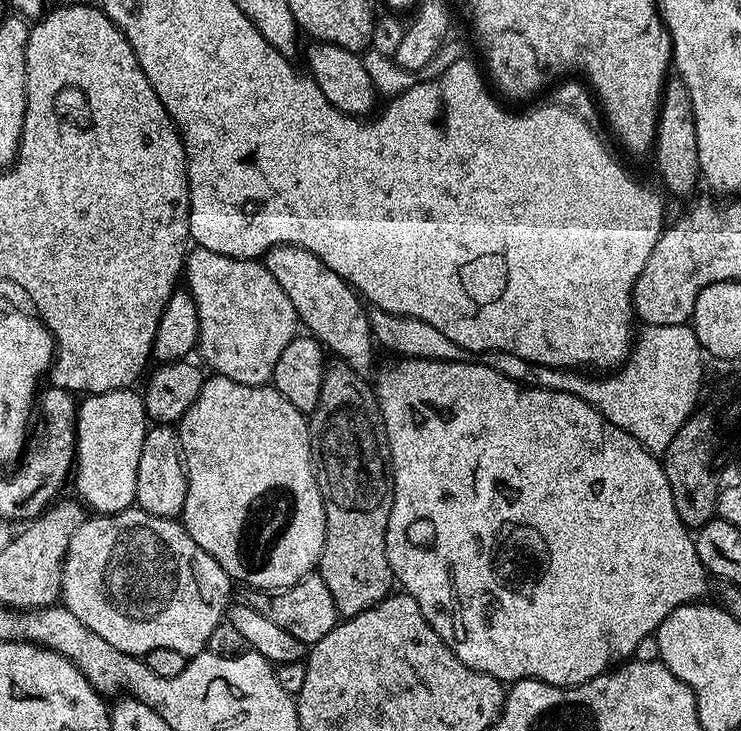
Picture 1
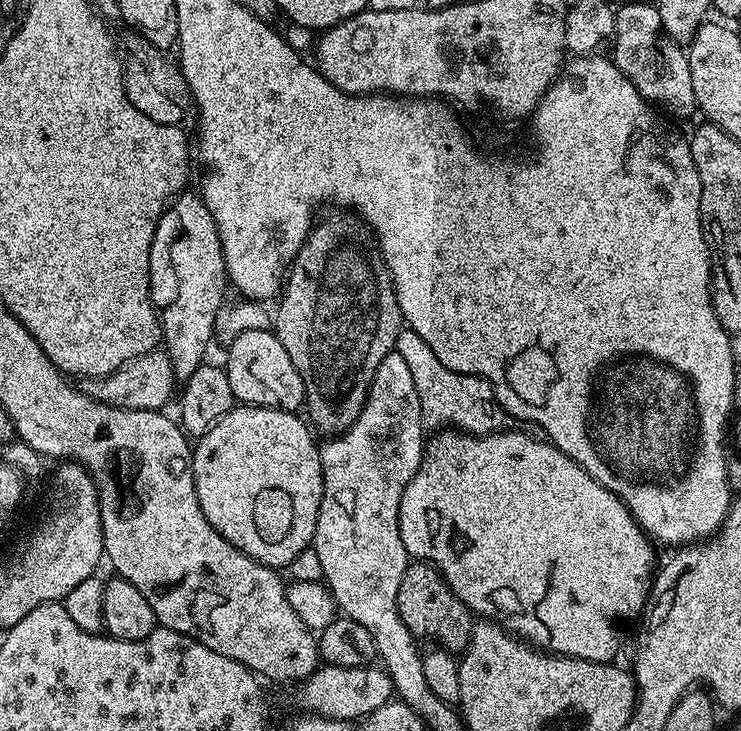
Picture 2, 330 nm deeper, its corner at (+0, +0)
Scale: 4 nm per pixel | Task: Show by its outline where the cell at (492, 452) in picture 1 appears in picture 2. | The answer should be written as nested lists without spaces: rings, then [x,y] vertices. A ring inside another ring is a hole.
[[[463,430],[440,432],[429,439],[424,446],[424,457],[400,503],[400,533],[402,546],[406,546],[413,561],[433,564],[444,576],[444,581],[454,590],[454,594],[477,617],[495,620],[501,628],[508,629],[513,636],[523,638],[533,648],[554,656],[573,656],[576,660],[589,660],[595,664],[612,662],[616,651],[624,644],[628,627],[637,623],[643,613],[648,594],[652,590],[654,569],[657,567],[657,549],[653,541],[640,528],[630,510],[606,486],[602,486],[578,462],[574,462],[562,450],[558,450],[547,439],[535,440],[524,432],[497,430],[487,434],[473,434]]]

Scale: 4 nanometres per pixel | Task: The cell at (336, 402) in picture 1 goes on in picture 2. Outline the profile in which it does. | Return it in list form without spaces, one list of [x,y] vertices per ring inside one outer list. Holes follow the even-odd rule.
[[[328,210],[323,215],[313,223],[312,229],[308,231],[308,236],[304,239],[304,244],[298,250],[296,257],[292,259],[292,265],[288,267],[284,287],[278,297],[280,305],[277,306],[276,312],[274,308],[274,331],[278,342],[282,342],[286,354],[290,354],[290,362],[294,362],[294,370],[298,370],[304,383],[304,408],[306,413],[308,412],[307,419],[310,421],[311,427],[317,433],[325,432],[323,435],[331,438],[346,431],[356,421],[358,414],[362,414],[364,403],[368,401],[368,391],[374,374],[378,370],[378,366],[382,366],[382,358],[386,358],[386,354],[390,354],[395,349],[396,339],[402,330],[402,317],[396,297],[396,288],[392,284],[392,276],[388,273],[379,247],[374,243],[372,229],[351,210]]]

